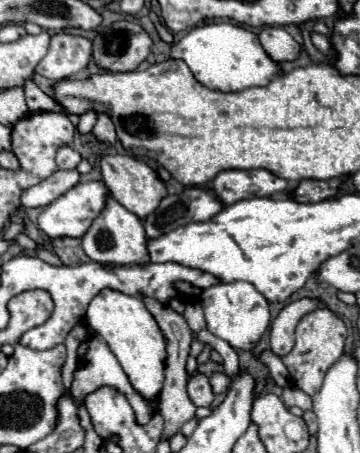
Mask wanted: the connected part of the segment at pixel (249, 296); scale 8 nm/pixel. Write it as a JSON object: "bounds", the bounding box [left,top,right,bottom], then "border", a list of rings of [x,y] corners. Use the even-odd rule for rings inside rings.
{"bounds":[200,282,270,350],"border":[[[218,282],[200,294],[200,304],[204,308],[206,328],[236,350],[252,350],[270,324],[268,302],[250,282]]]}

